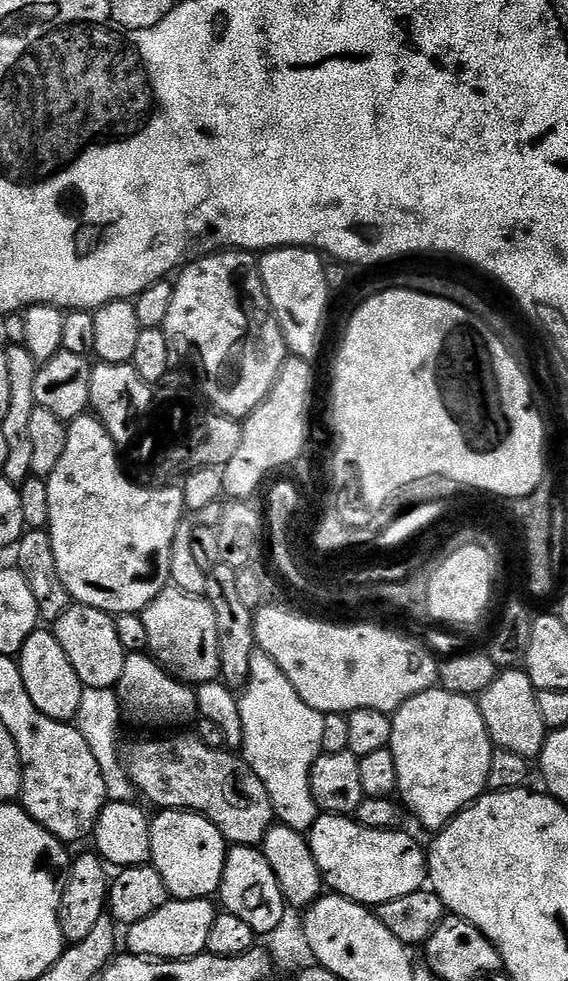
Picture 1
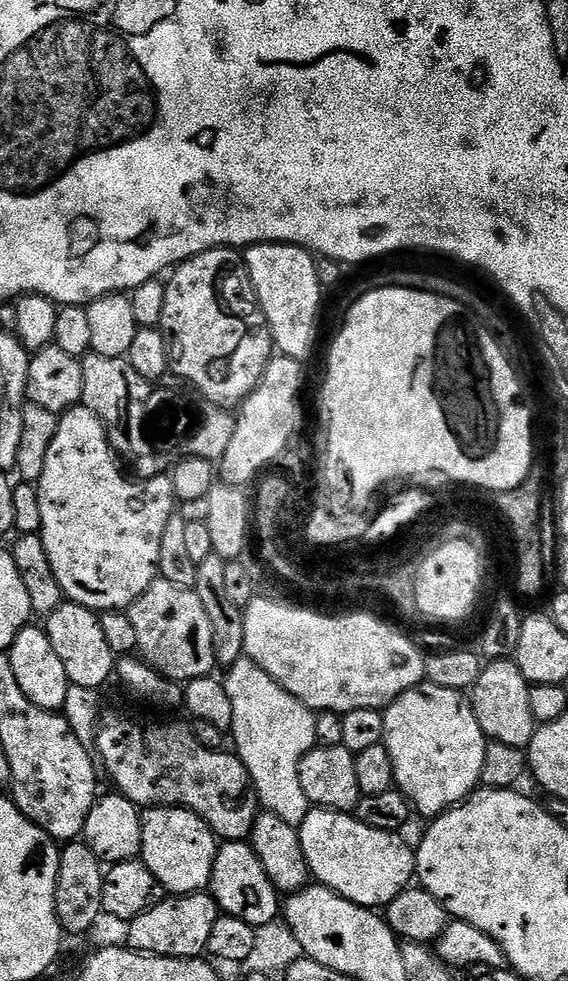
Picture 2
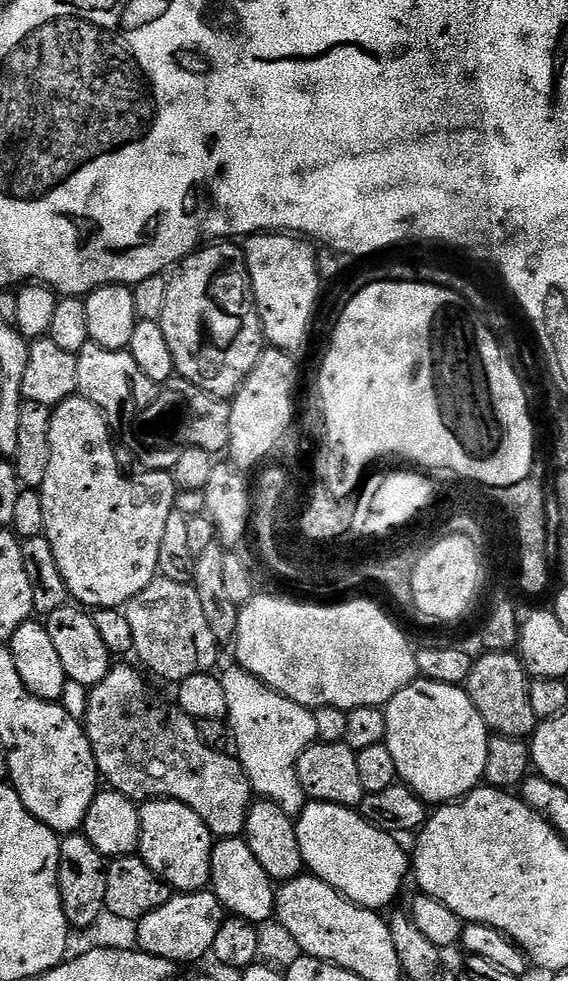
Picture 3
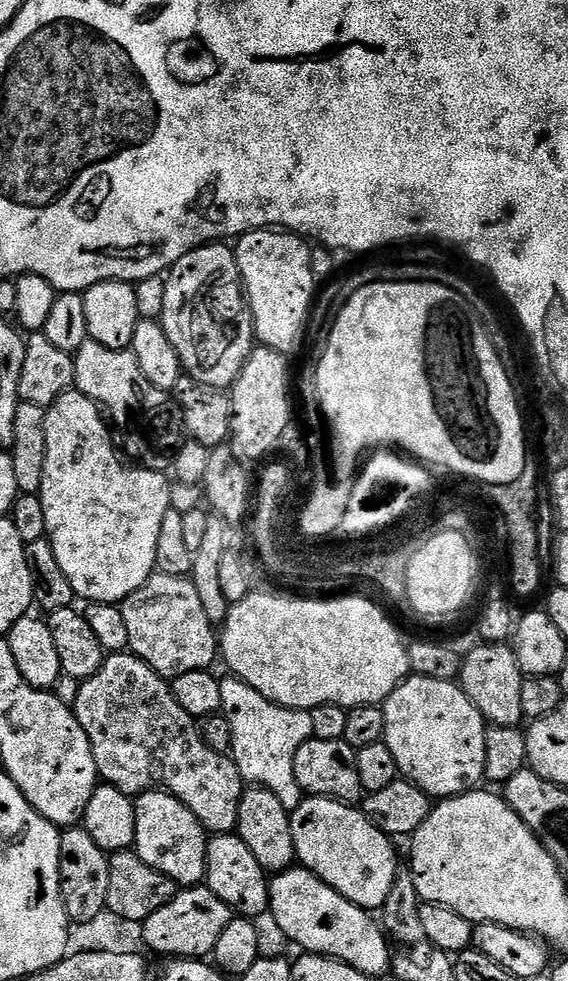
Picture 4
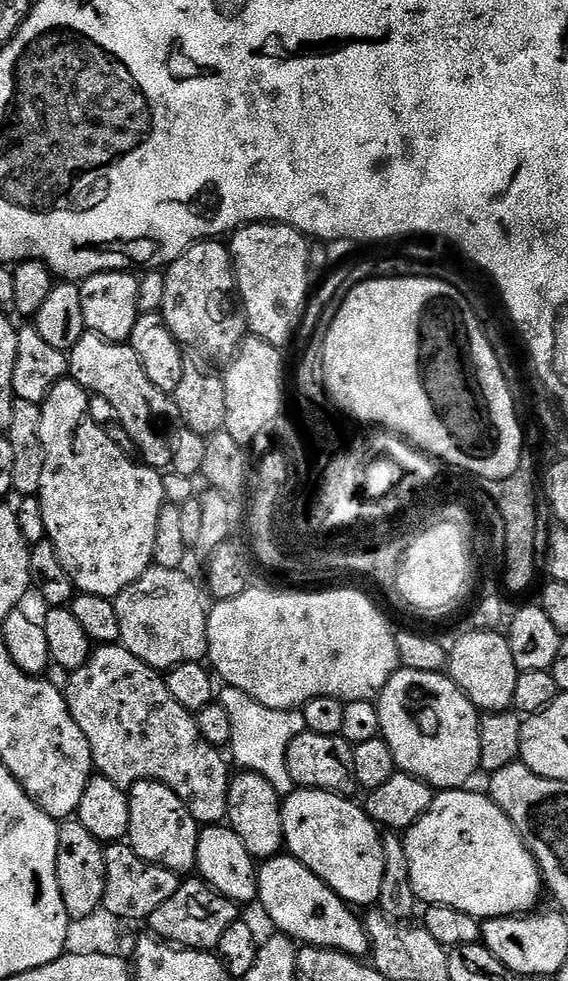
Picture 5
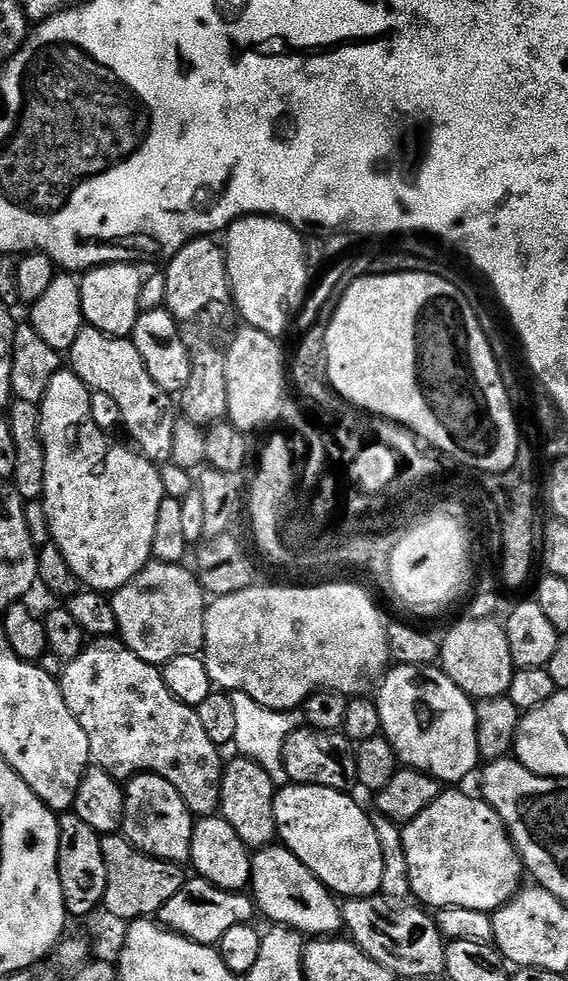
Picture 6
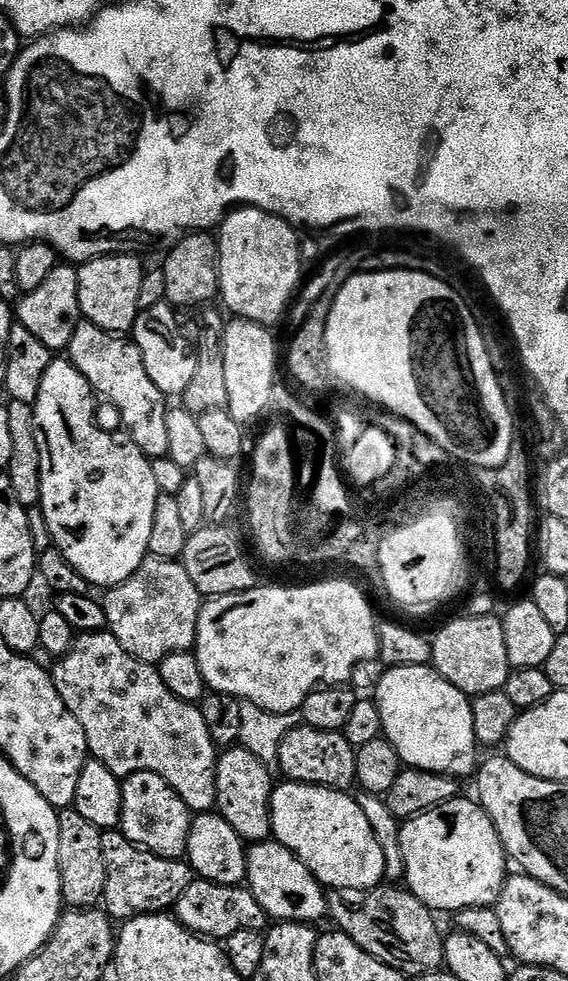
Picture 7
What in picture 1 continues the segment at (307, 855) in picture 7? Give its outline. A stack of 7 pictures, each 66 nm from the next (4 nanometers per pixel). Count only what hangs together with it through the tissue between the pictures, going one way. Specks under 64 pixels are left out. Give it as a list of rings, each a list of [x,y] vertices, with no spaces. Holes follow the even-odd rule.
[[[321,814],[307,838],[324,883],[335,895],[365,906],[379,906],[425,887],[428,879],[425,849],[404,830],[370,830],[361,828],[355,819],[347,816]]]

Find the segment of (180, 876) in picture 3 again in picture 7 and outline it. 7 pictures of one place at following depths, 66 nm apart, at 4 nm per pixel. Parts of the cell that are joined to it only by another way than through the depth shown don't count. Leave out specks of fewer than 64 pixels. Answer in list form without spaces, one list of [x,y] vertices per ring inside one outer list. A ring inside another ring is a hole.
[[[135,772],[123,781],[122,818],[119,831],[124,837],[147,852],[162,858],[181,859],[188,851],[188,835],[192,825],[193,813],[188,811],[186,802],[158,774]]]

